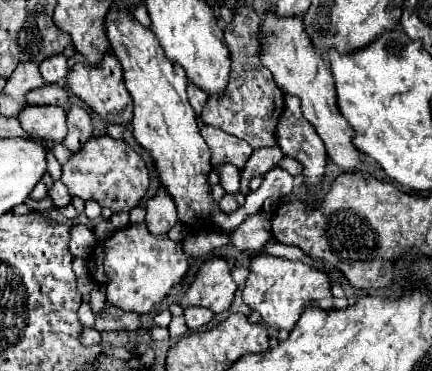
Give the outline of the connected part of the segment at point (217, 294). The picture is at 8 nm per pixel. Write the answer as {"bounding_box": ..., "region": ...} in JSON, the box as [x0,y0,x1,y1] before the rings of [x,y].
{"bounding_box":[180,258,236,314],"region":[[[208,258],[200,270],[196,280],[190,284],[186,294],[180,300],[182,308],[188,306],[204,306],[214,314],[226,312],[234,300],[236,284],[230,276],[230,268],[222,258]]]}

